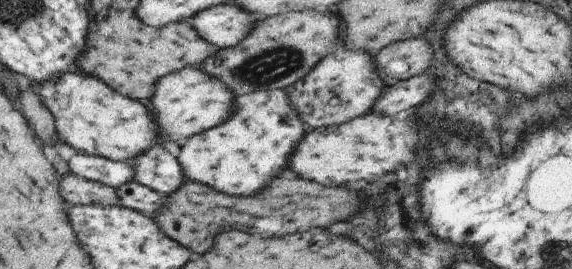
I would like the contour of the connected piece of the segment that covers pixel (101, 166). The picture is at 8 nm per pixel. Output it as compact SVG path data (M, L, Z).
M75 153L66 161L72 175L78 174L89 181L109 186L117 186L133 180L131 164L124 161L113 161L98 155Z

